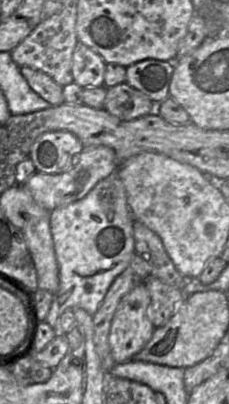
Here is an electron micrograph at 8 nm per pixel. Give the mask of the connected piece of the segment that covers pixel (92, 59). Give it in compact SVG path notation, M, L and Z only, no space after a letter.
M78 41L72 56L73 82L83 88L104 86L106 65L98 53Z

